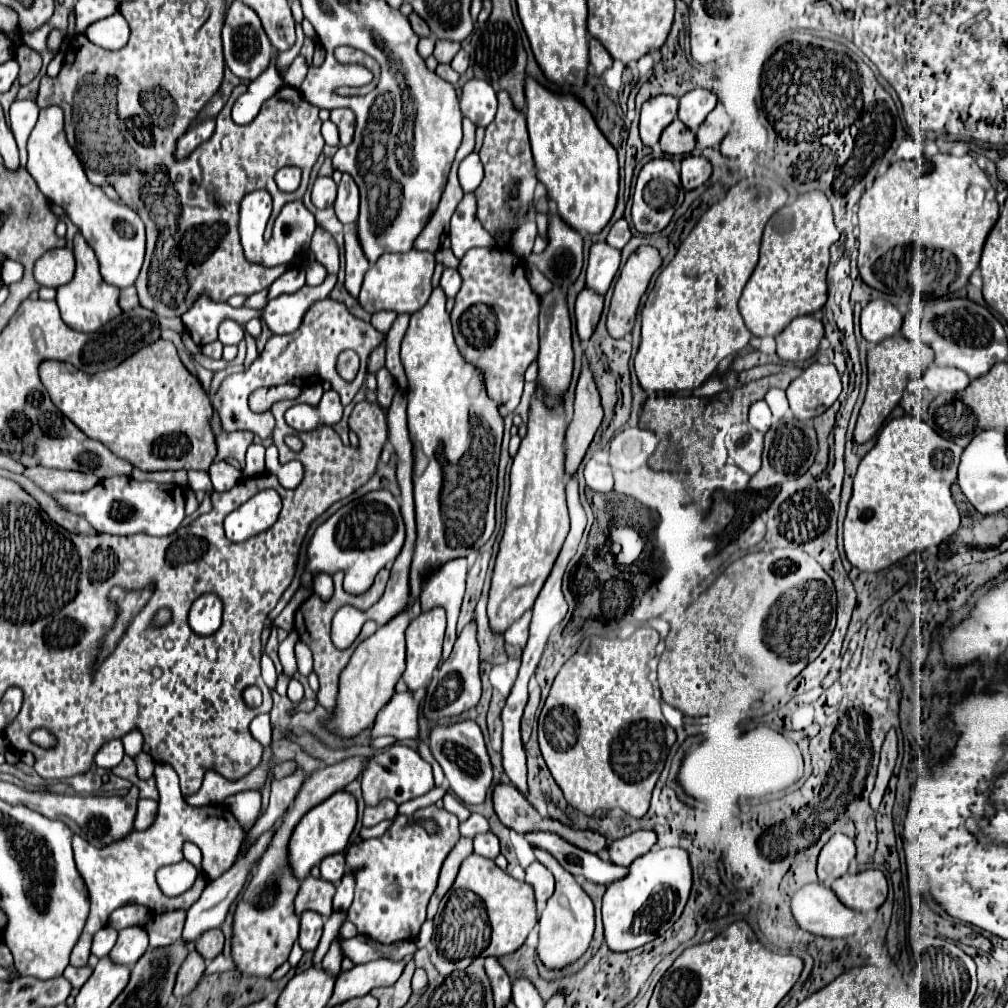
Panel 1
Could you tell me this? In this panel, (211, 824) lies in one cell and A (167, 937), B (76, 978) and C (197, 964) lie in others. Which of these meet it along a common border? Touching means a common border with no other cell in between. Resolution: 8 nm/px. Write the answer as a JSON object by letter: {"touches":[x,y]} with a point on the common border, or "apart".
{"A":{"touches":[169,911]},"B":{"touches":[77,966]},"C":"apart"}

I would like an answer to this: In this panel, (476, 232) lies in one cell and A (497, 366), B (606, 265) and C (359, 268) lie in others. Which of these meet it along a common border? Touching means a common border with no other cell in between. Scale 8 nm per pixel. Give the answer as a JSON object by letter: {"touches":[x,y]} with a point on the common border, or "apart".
{"A":{"touches":[478,246]},"B":"apart","C":"apart"}

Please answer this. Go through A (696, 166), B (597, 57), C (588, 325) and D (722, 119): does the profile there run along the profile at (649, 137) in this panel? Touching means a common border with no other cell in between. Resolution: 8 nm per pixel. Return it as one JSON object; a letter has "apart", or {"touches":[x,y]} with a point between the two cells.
{"A":"apart","B":"apart","C":"apart","D":"apart"}

